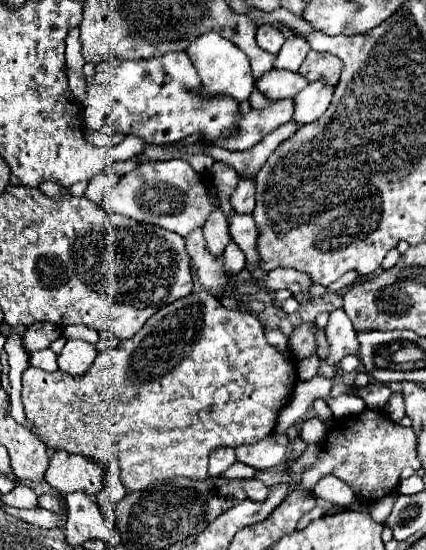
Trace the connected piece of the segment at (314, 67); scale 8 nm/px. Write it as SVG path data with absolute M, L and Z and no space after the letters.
M308 51L298 73L304 75L308 81L316 81L318 77L324 77L330 85L336 85L338 77L340 77L340 69L342 69L342 63L338 61L338 57L334 57L330 53Z

